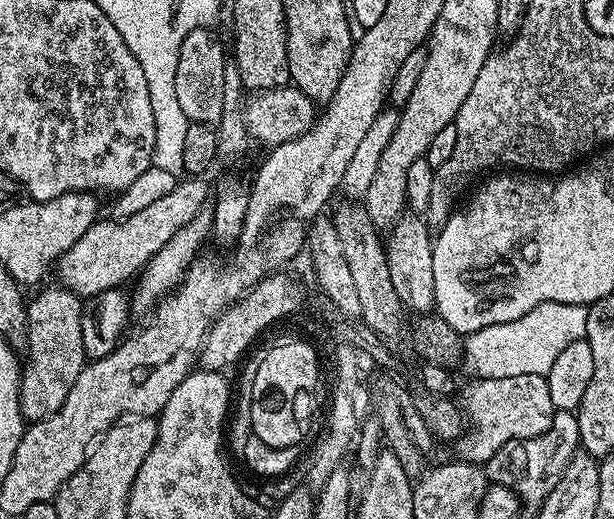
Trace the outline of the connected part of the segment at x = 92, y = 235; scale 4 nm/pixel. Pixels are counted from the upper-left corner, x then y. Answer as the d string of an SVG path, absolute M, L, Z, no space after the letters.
M203 177L184 178L176 182L173 193L165 193L165 197L160 197L153 201L153 205L141 209L141 213L133 213L133 217L100 218L81 237L81 241L77 241L77 245L73 245L58 259L58 282L68 291L86 297L105 289L122 288L126 279L134 280L147 262L165 245L165 241L169 241L169 237L177 233L177 229L193 221L193 217L197 217L206 208L203 207L206 203L208 206L207 181Z

